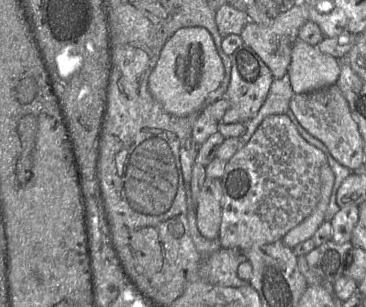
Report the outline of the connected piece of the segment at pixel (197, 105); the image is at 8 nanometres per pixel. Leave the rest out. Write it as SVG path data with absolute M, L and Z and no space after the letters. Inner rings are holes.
M199 26L186 27L177 30L164 44L156 66L149 76L148 86L152 97L167 113L176 117L185 117L202 111L202 103L210 92L219 87L223 77L223 63L210 32Z

